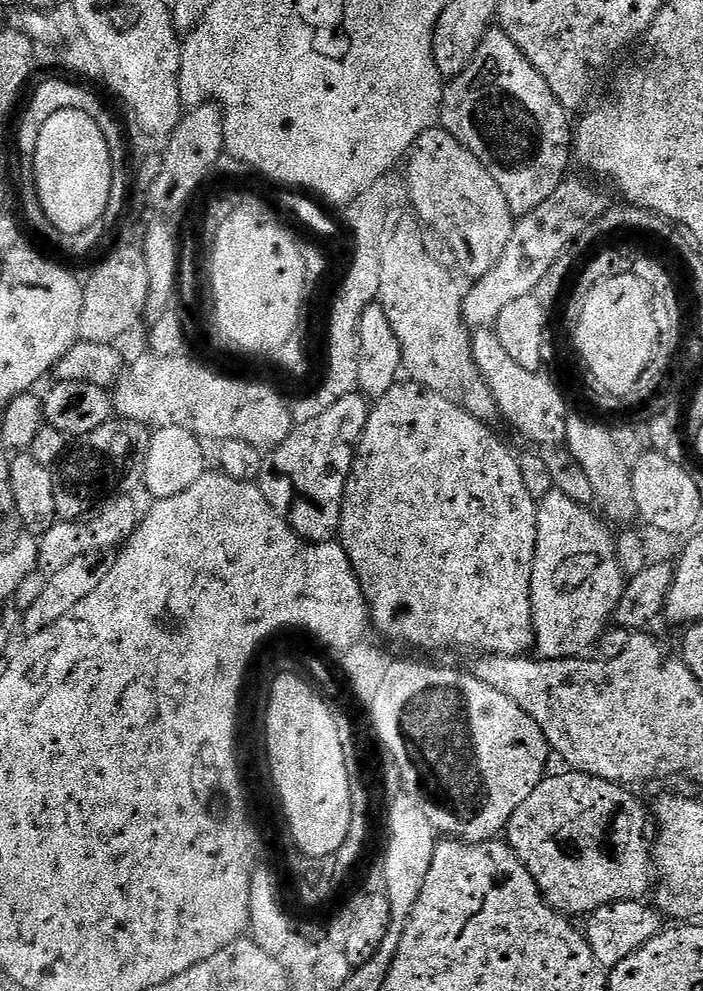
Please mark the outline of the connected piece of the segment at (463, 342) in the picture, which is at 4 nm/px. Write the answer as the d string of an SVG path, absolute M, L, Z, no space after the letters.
M405 219L394 230L390 242L384 247L382 256L382 278L380 279L379 306L385 311L389 319L390 329L401 347L403 371L409 372L411 379L420 387L436 392L442 398L454 402L464 408L474 418L478 418L486 425L493 423L492 419L500 416L498 406L494 402L494 394L478 368L472 349L473 333L463 316L465 293L460 290L460 284L452 277L449 269L438 266L430 254L426 254L426 246L422 235L422 228L415 219Z

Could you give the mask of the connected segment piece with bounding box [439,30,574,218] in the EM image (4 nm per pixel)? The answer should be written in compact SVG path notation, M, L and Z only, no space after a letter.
M490 30L472 55L468 69L460 76L449 79L444 89L444 97L440 103L439 123L444 131L449 132L459 144L498 182L498 190L506 194L506 202L510 206L513 217L521 218L538 210L550 194L563 184L568 172L568 159L574 156L574 132L568 128L569 113L554 98L554 94L534 66L514 46L514 42L502 30Z

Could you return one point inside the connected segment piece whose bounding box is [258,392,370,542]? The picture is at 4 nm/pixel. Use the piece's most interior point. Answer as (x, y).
(301, 480)

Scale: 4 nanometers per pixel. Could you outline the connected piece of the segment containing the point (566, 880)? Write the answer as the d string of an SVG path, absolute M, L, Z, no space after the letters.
M563 770L557 776L553 774L545 775L540 781L540 785L530 794L530 798L526 798L526 802L522 802L522 806L518 806L518 810L508 820L506 829L506 842L516 851L516 856L524 863L526 870L530 870L530 874L534 878L534 882L538 882L540 894L544 901L551 908L555 908L557 912L564 913L569 918L587 917L589 914L607 909L614 904L623 904L625 900L640 900L644 895L651 893L654 888L654 841L658 836L658 824L654 819L653 813L635 796L635 791L629 790L623 784L615 784L609 780L603 780L597 776L591 776L585 772L577 772L575 770Z

